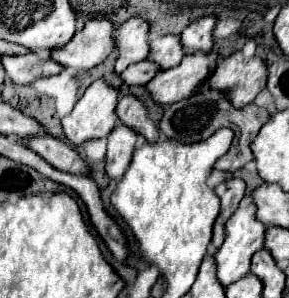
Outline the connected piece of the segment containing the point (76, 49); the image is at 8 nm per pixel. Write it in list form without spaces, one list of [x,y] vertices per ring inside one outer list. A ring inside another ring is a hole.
[[[91,19],[67,47],[53,51],[53,61],[71,71],[91,69],[103,63],[115,51],[117,27],[109,19]]]

